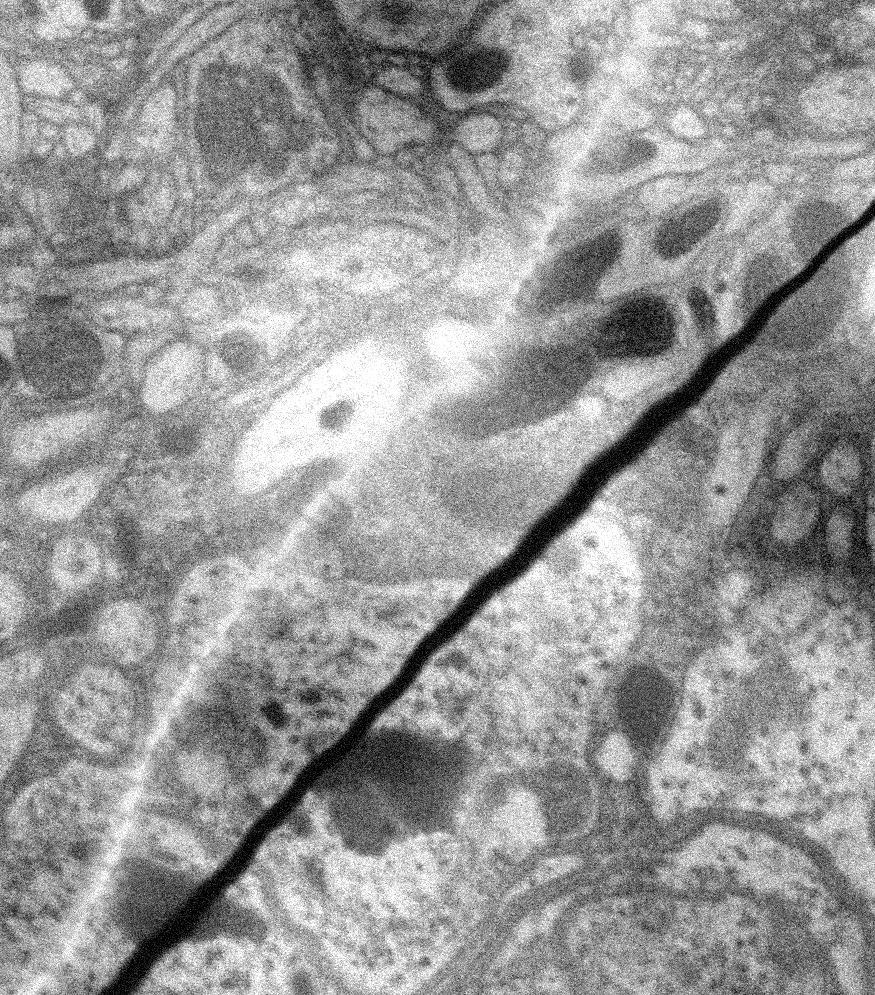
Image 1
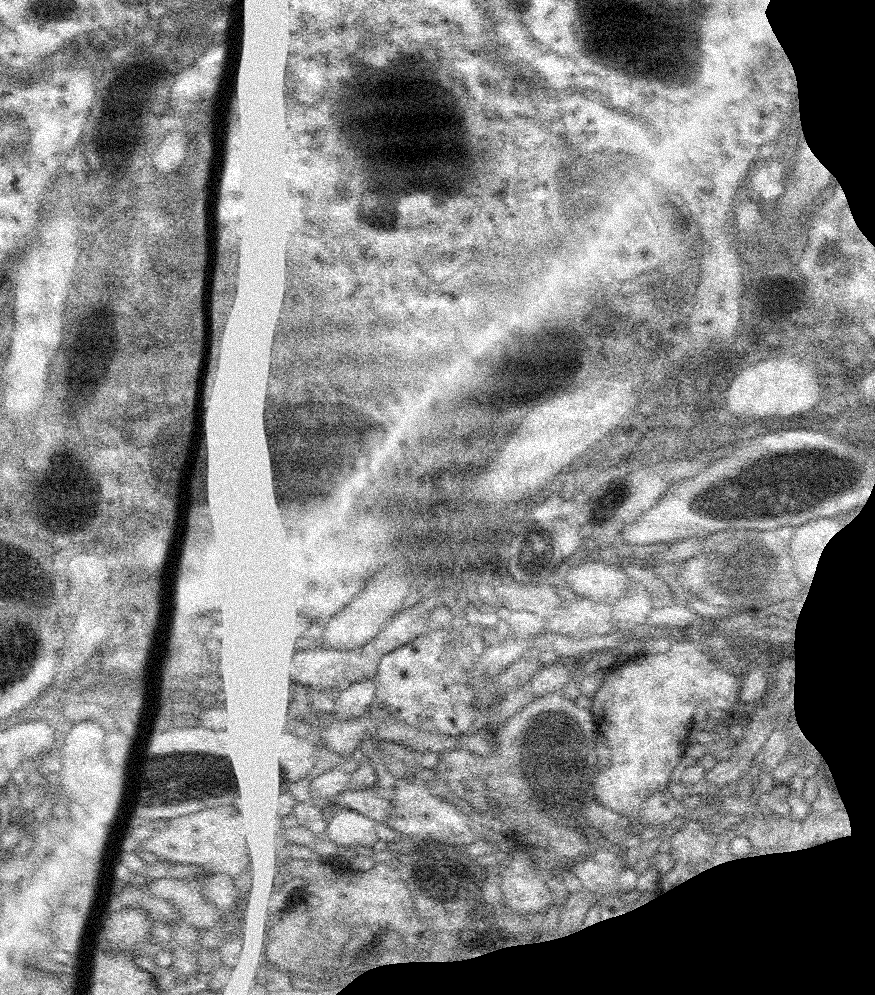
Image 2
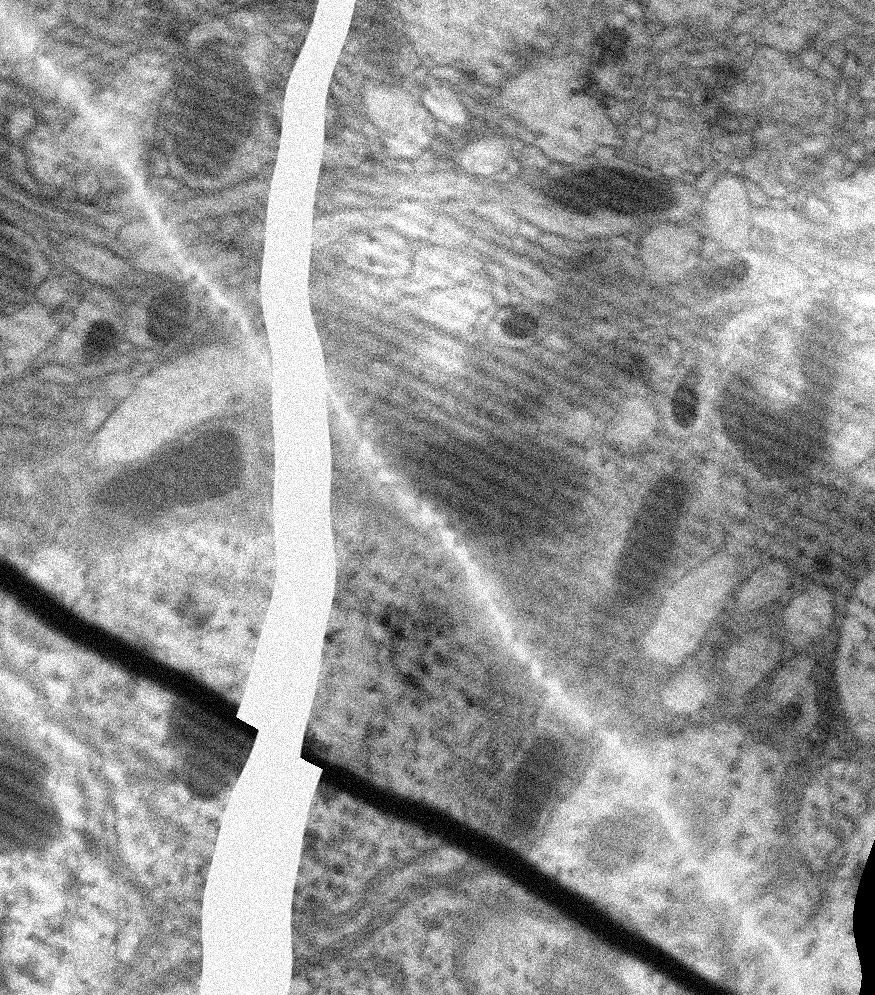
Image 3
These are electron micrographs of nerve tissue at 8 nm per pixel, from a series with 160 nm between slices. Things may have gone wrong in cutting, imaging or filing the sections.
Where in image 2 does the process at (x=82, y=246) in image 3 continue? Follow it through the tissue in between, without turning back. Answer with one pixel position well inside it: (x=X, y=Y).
(x=601, y=581)

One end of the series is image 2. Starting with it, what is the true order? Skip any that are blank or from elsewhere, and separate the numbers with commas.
2, 3, 1

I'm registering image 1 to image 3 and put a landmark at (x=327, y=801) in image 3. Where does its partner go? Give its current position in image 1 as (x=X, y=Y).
(x=418, y=846)

